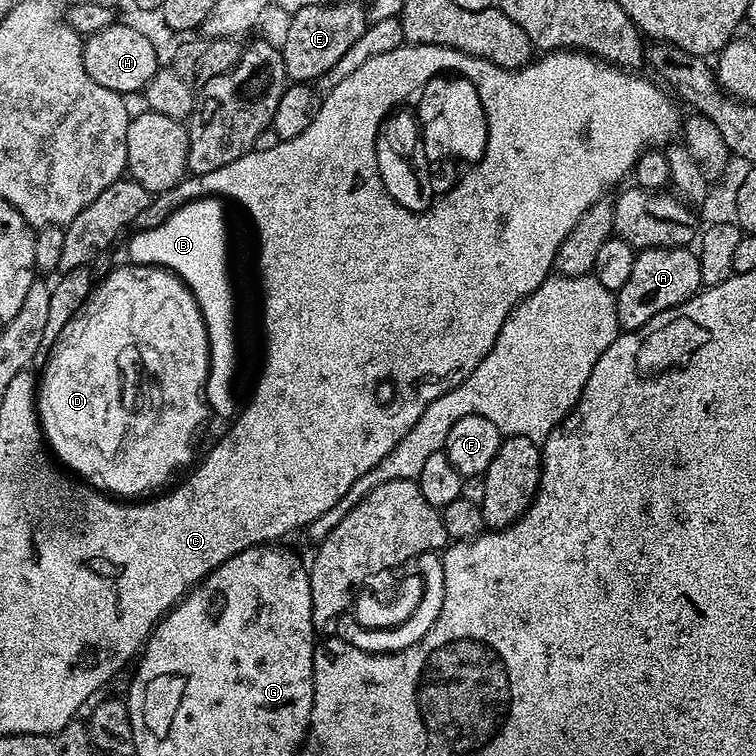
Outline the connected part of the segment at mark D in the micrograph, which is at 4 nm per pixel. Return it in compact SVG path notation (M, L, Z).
M124 262L121 268L116 268L104 281L97 283L89 294L88 300L66 322L62 334L48 351L48 361L42 366L38 376L38 395L36 410L40 417L42 435L50 449L51 455L69 473L75 474L81 481L87 482L91 487L116 498L140 498L143 492L155 493L179 468L187 469L193 463L192 439L200 428L206 413L206 385L208 383L208 331L192 297L187 284L174 272L167 268L158 268L151 264L133 264Z

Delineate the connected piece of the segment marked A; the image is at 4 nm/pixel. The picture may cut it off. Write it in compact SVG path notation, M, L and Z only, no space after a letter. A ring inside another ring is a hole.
M691 247L683 248L645 248L636 252L634 267L626 286L616 293L616 309L621 329L633 332L635 328L646 326L654 314L685 304L700 291L700 267L696 252Z

